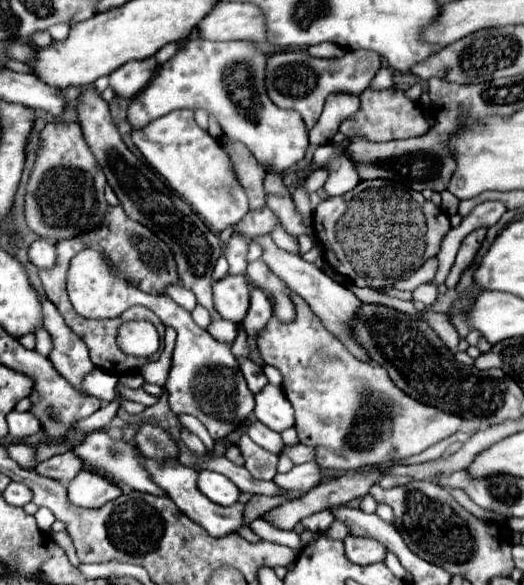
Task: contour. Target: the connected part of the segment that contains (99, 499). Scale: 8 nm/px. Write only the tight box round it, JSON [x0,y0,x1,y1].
[67,470,121,508]

